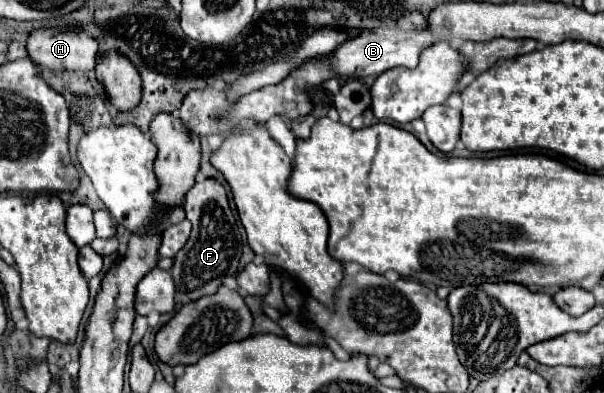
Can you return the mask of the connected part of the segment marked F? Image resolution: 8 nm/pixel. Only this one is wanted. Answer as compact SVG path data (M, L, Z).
M211 178L199 180L187 192L183 208L185 208L187 220L193 224L193 230L191 230L187 244L173 258L171 274L175 280L179 300L191 302L191 300L199 300L207 294L213 294L225 282L227 276L237 274L243 242L241 242L241 232L235 224L235 218L229 210L227 192L219 182L215 182Z

